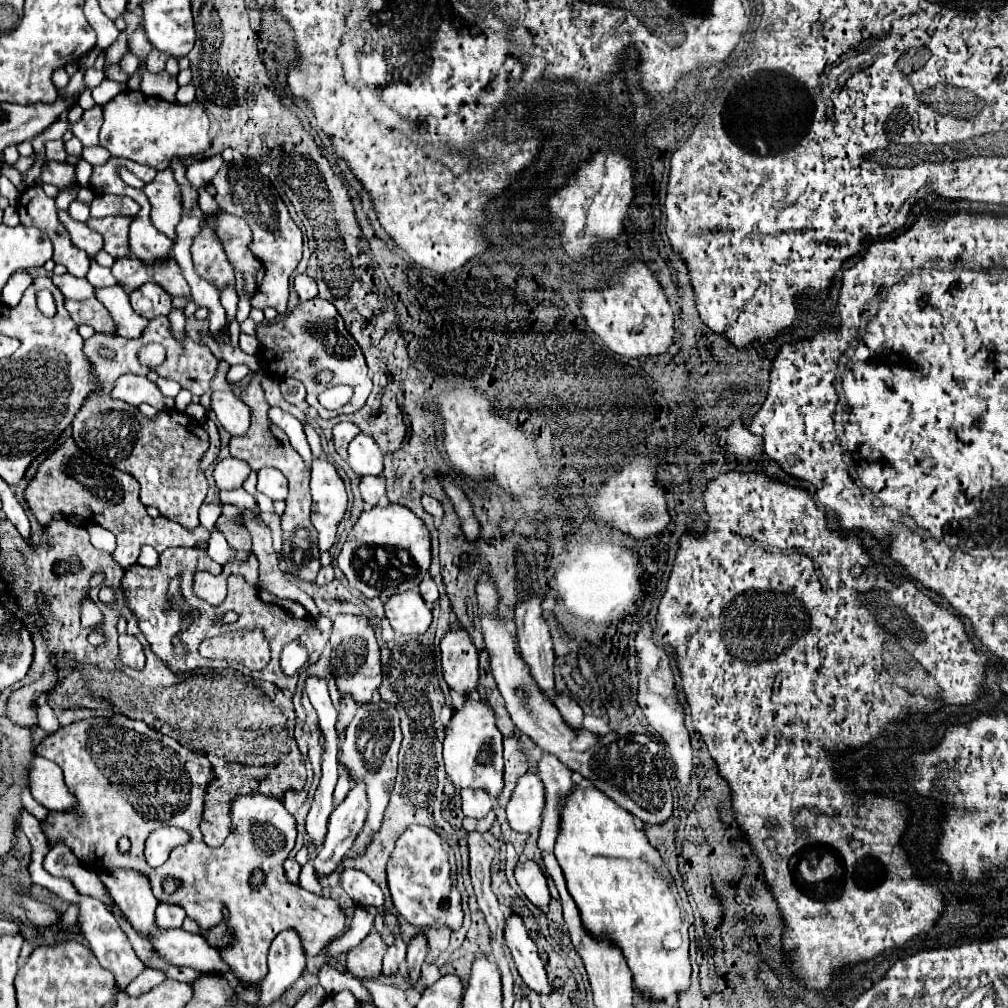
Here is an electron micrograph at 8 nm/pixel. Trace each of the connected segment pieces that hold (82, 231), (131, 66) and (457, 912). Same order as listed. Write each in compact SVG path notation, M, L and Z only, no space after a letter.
M58 211L58 219L64 223L64 227L68 229L70 237L72 237L72 243L74 243L78 249L86 251L90 257L94 257L94 255L102 249L102 237L100 237L100 233L88 229L86 223L74 221L74 219L68 215L68 211Z
M127 53L121 63L120 67L130 75L129 78L133 75L133 73L136 71L137 67L140 65L141 61L139 58L131 53Z
M412 825L400 835L388 861L388 889L392 893L394 907L408 923L422 931L436 929L440 925L460 929L462 925L464 913L460 907L460 893L452 879L450 857L454 857L454 853L438 833L422 825Z

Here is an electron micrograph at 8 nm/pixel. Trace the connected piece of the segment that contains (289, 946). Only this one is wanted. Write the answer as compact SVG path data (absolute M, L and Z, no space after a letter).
M292 929L280 931L276 939L270 945L270 955L268 955L268 975L262 981L262 993L258 1005L268 1005L302 975L306 967L306 951L300 943L300 935Z

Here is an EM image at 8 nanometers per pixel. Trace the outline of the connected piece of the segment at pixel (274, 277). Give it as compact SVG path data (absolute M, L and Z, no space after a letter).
M244 159L244 165L240 163L226 165L216 173L216 177L210 183L216 187L218 205L226 213L246 219L246 223L252 229L250 251L256 255L256 259L260 259L266 271L262 285L254 293L252 307L256 309L274 307L278 313L284 313L288 303L288 281L292 271L302 259L302 231L292 221L288 207L280 199L276 187L264 175L260 175L254 159Z

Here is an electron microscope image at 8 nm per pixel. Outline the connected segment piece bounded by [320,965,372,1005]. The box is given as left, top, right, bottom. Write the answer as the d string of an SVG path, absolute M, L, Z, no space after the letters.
M322 967L320 969L320 985L328 991L328 993L338 993L348 989L358 1003L370 1003L372 1005L372 995L368 995L368 989L362 987L362 983L358 979L354 979L352 975L338 971L336 967Z

